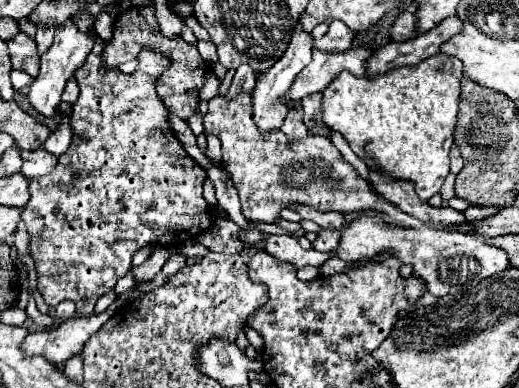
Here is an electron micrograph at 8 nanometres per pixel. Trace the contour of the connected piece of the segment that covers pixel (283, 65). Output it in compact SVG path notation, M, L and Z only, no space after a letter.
M298 25L298 27L294 29L292 41L290 41L286 53L282 55L282 59L278 59L272 69L268 69L262 77L258 77L256 89L254 89L254 95L252 95L252 107L254 107L252 117L254 117L254 123L258 125L258 129L260 129L262 133L278 131L278 129L282 127L282 121L284 121L286 115L288 115L288 107L286 107L286 103L282 101L282 95L286 93L286 89L290 89L290 85L292 85L296 73L298 73L302 67L306 67L306 65L310 63L310 57L312 57L312 43L314 43L312 35L306 33L306 31L302 29L302 25Z

